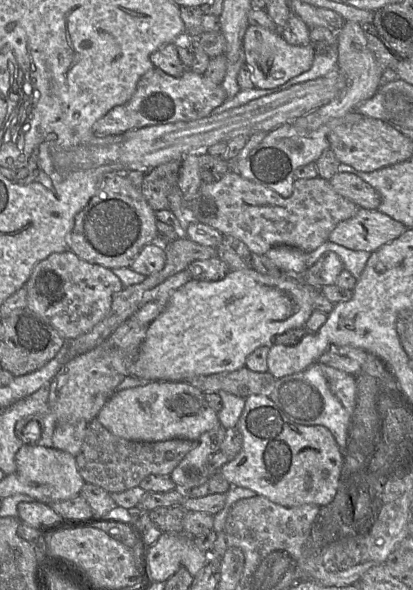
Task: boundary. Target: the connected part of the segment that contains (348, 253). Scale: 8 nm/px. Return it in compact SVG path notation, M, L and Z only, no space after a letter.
M327 241L315 250L307 253L307 266L311 267L324 253L336 253L344 266L356 279L360 278L365 266L371 257L371 253L367 251L355 251L343 247L342 245Z

